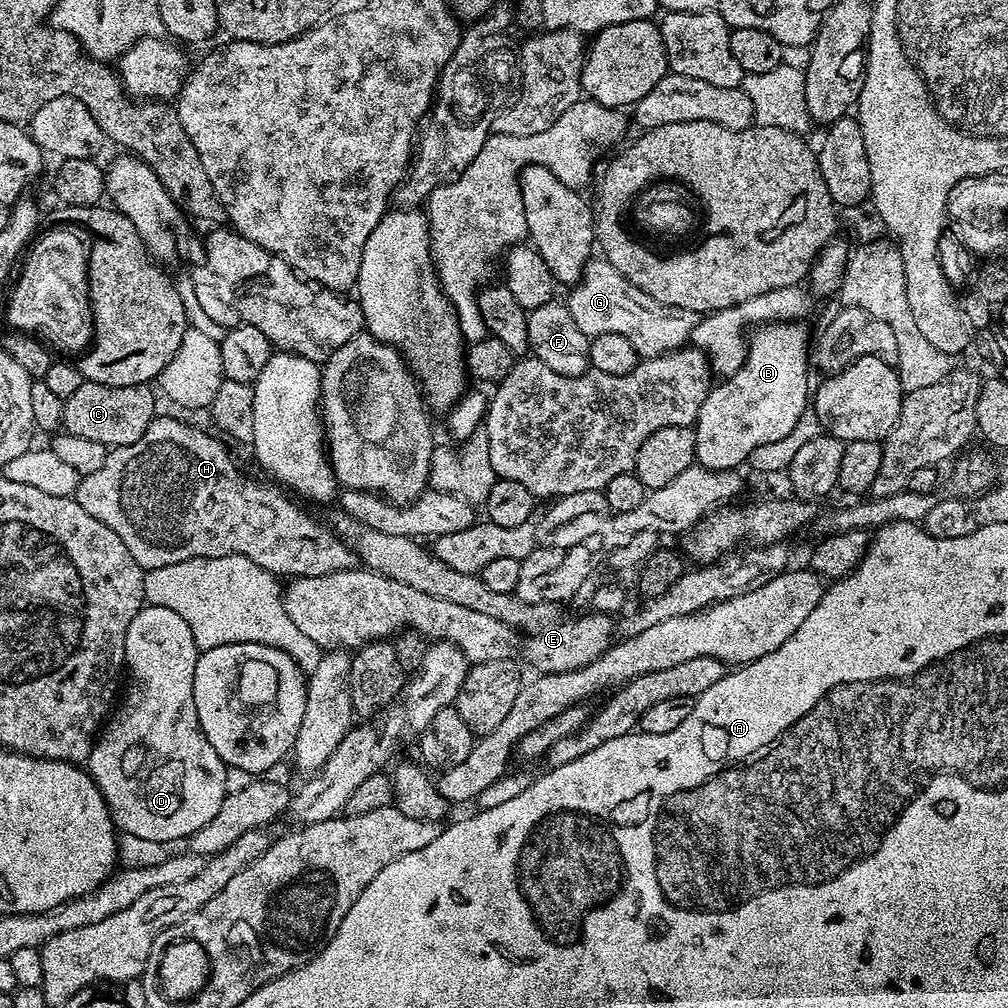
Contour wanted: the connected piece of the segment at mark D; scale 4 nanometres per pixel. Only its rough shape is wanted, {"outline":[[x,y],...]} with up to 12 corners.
{"outline":[[174,610],[126,630],[86,771],[117,829],[187,841],[228,795]]}

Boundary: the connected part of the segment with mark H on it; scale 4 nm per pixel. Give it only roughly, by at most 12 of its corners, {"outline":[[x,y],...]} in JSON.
{"outline":[[160,414],[74,498],[144,571],[245,556],[277,578],[351,548],[227,446]]}

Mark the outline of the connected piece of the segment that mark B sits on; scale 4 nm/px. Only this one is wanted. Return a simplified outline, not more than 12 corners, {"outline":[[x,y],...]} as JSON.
{"outline":[[777,320],[710,391],[696,459],[736,470],[810,408],[810,340]]}

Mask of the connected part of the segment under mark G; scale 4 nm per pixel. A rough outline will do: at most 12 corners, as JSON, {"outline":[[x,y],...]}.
{"outline":[[593,258],[566,305],[640,358],[685,347],[698,313],[650,298]]}

